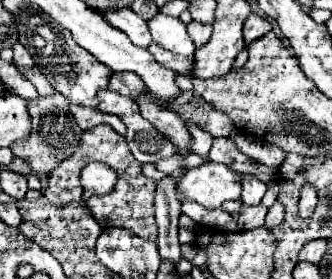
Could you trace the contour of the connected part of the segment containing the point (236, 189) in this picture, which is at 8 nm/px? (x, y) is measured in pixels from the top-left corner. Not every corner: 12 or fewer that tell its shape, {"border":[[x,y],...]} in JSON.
{"border":[[205,162],[177,182],[177,196],[205,208],[239,200],[241,176]]}

